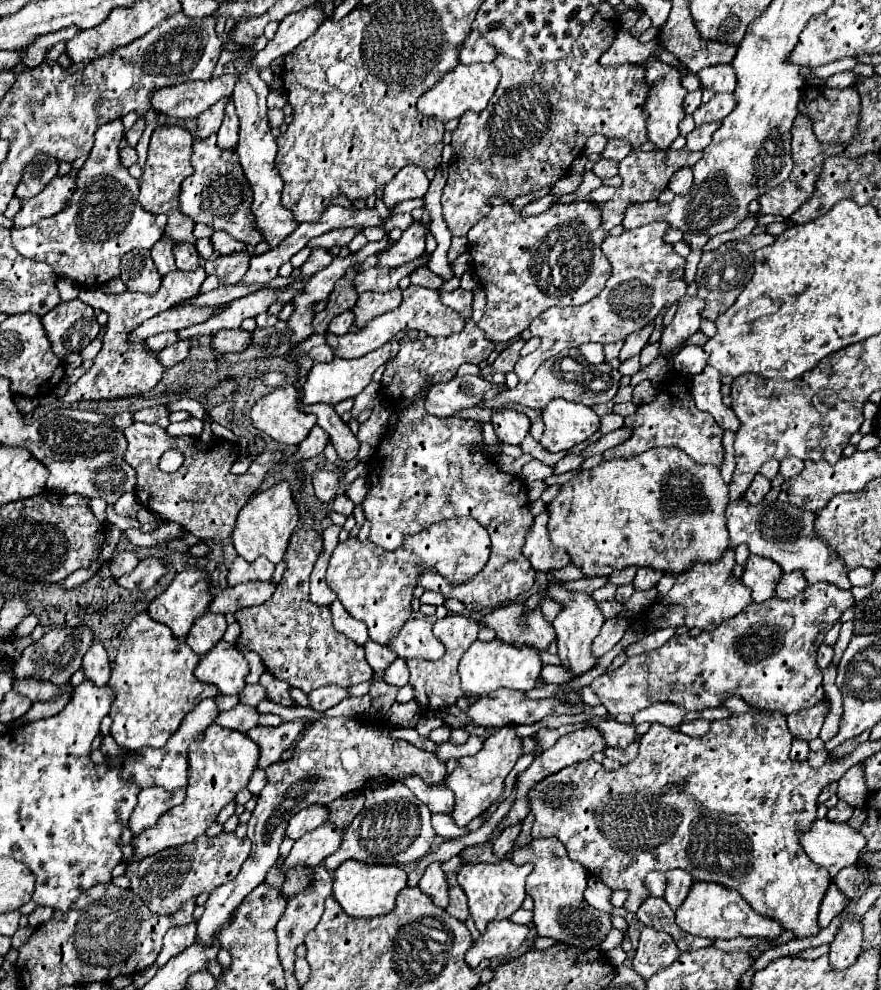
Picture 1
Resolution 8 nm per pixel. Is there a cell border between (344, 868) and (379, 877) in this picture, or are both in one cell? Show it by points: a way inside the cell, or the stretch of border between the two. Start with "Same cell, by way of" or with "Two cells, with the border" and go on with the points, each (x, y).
Same cell, by way of (362, 878)

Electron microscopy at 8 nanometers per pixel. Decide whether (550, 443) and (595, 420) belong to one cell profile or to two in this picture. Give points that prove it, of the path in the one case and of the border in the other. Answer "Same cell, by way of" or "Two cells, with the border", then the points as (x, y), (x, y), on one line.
Same cell, by way of (551, 444), (559, 446), (567, 420)

